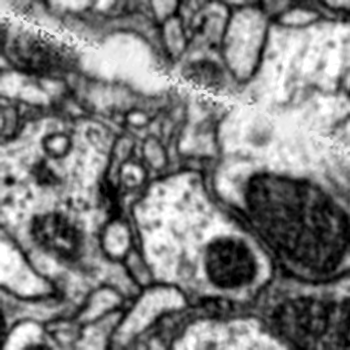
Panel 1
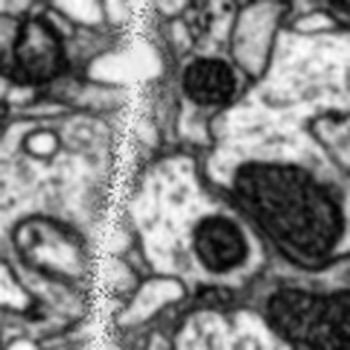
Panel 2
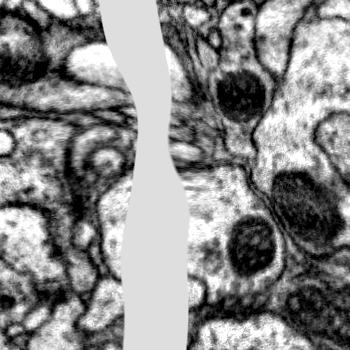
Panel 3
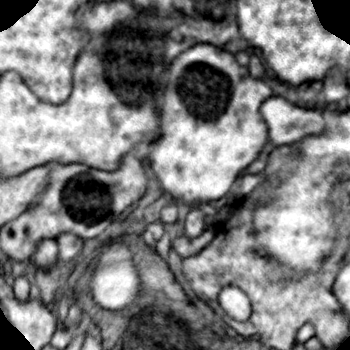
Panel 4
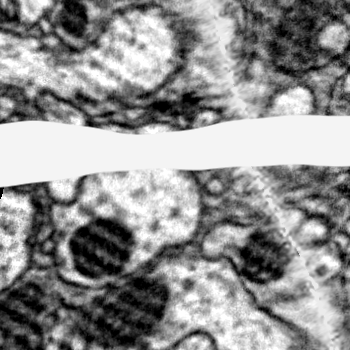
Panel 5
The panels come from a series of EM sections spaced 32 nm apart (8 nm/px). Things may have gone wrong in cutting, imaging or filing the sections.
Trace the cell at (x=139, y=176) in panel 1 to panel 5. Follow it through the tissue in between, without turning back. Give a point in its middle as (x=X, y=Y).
(x=204, y=119)

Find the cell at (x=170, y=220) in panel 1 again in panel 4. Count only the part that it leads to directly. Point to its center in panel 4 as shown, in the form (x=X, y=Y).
(x=212, y=127)

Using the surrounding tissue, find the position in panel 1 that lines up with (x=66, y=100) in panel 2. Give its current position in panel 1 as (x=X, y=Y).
(x=76, y=101)

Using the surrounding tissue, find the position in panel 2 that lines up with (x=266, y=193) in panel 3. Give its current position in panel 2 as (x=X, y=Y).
(x=227, y=184)

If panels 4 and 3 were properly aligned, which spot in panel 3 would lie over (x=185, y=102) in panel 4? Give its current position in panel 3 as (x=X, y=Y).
(x=256, y=219)

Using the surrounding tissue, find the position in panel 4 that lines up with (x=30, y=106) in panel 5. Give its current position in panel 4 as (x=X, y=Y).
(x=317, y=106)

